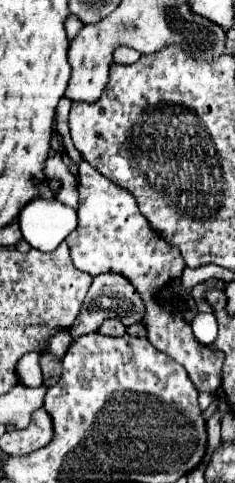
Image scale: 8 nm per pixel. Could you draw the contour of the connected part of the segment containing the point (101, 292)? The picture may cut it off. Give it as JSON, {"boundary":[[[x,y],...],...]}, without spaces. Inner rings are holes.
{"boundary":[[[118,273],[96,275],[92,285],[90,285],[90,291],[84,299],[84,309],[80,311],[78,319],[72,325],[72,339],[80,337],[80,335],[86,335],[86,333],[94,333],[100,327],[100,323],[108,317],[120,319],[126,327],[134,325],[134,323],[140,323],[142,313],[146,313],[146,303],[142,301],[142,297],[138,297],[138,291],[134,289],[134,285],[130,285],[130,281],[126,281],[126,277],[122,277]]]}

